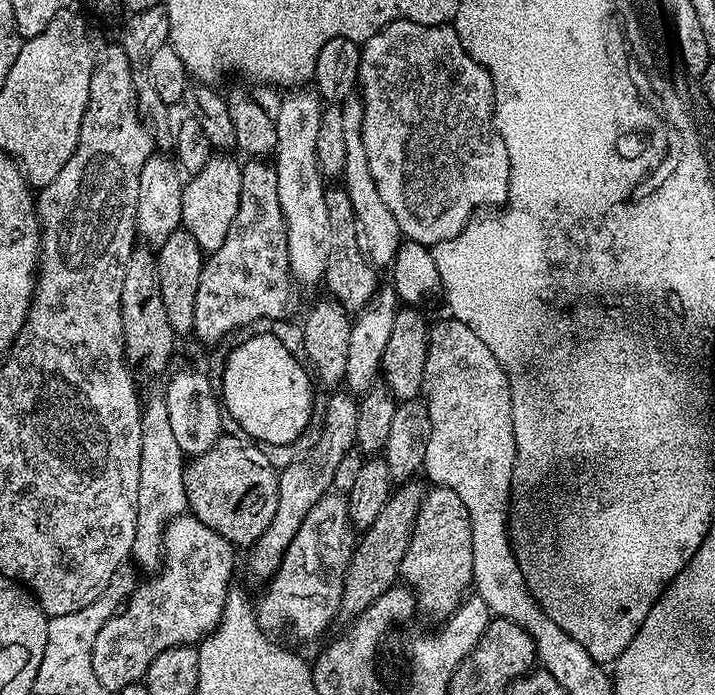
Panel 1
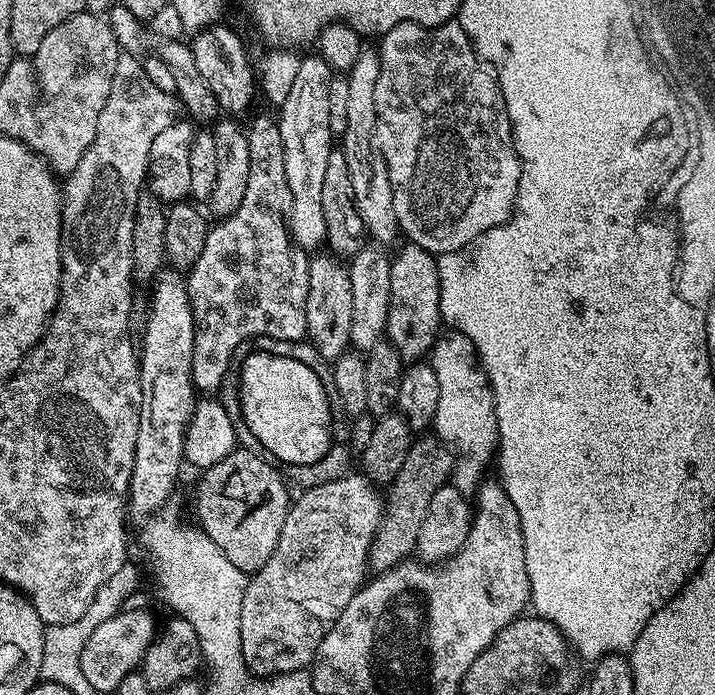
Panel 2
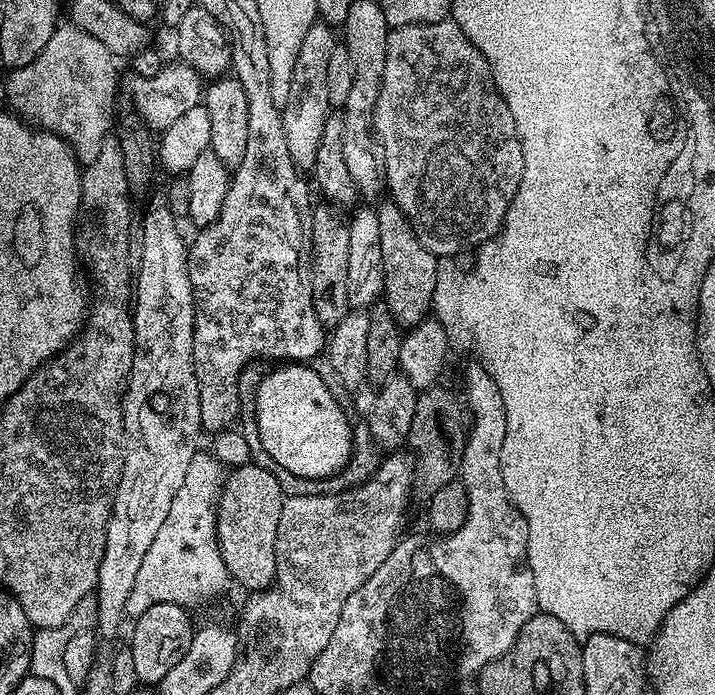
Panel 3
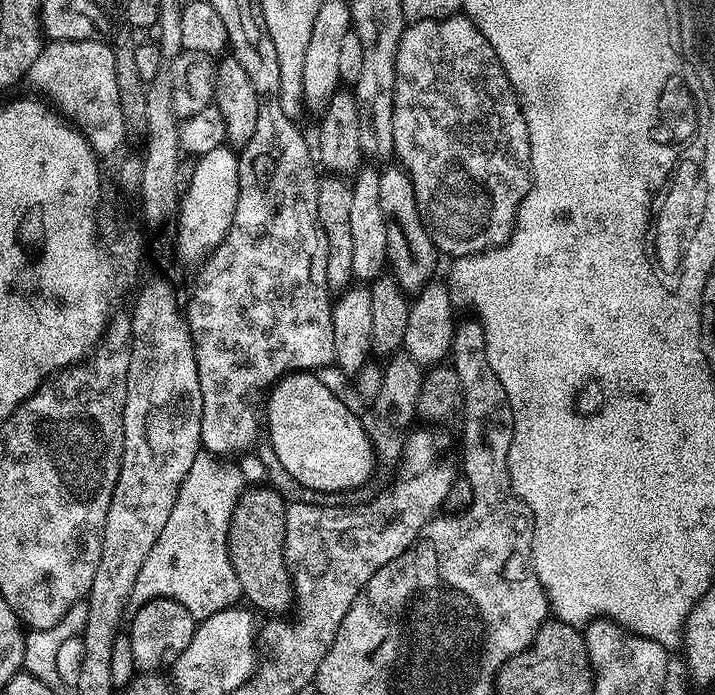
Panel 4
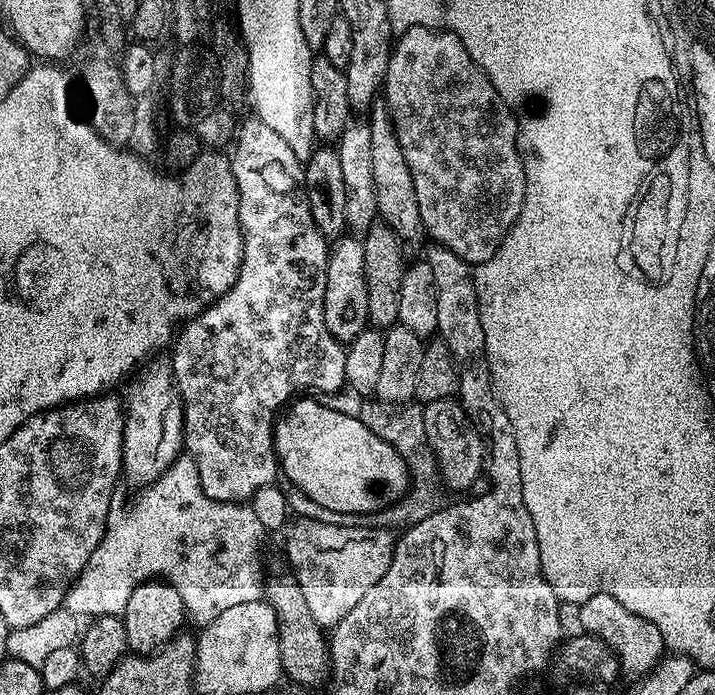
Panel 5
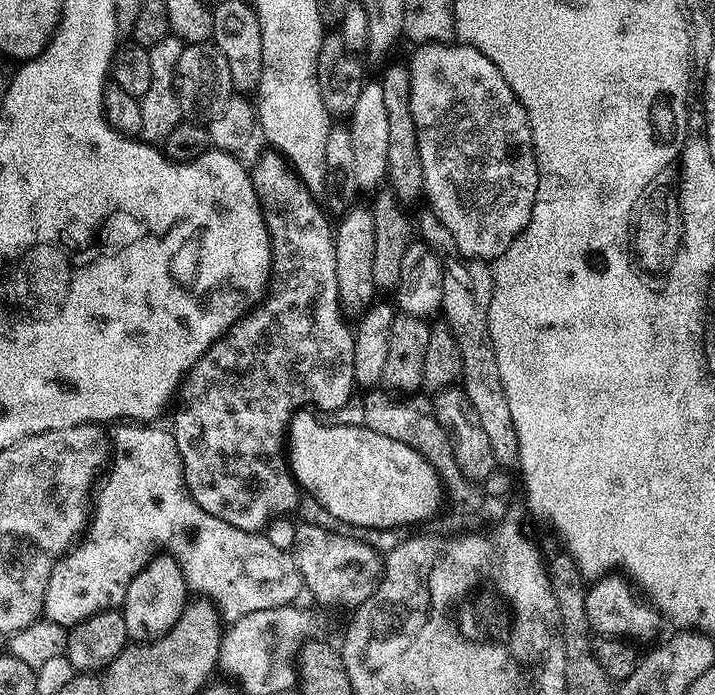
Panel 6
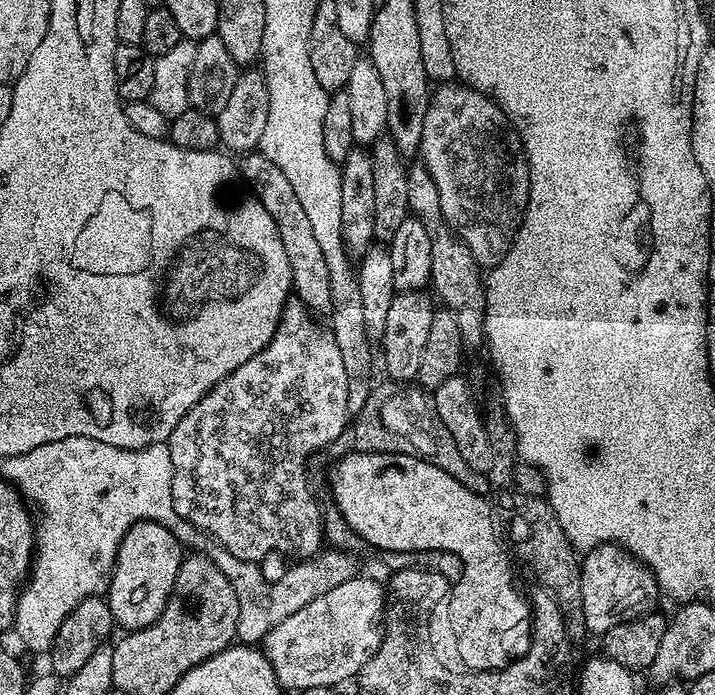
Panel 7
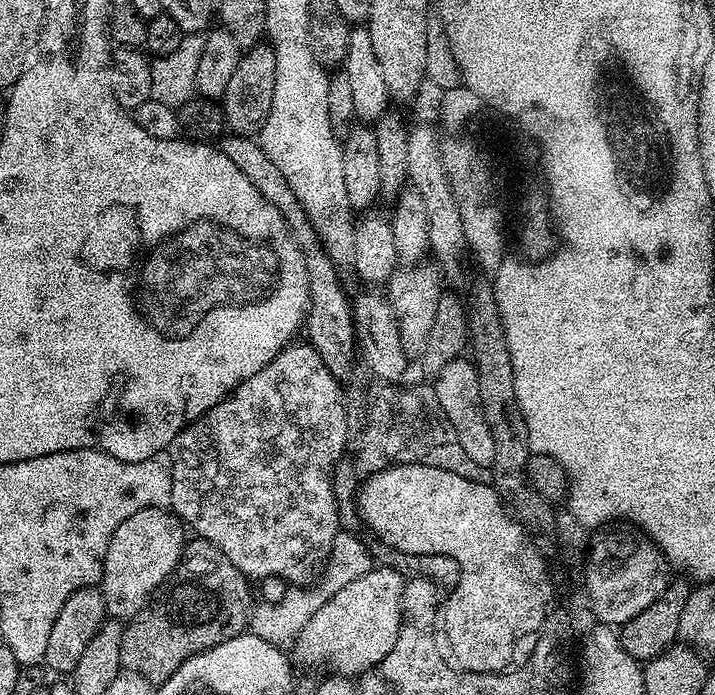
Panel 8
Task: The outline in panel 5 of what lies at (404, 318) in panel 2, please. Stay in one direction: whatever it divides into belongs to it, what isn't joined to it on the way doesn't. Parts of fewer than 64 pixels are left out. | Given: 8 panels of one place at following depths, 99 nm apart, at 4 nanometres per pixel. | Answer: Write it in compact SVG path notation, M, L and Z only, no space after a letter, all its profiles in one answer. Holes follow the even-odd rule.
M387 111L380 112L370 120L372 125L372 141L374 142L374 182L378 194L378 216L383 223L394 230L405 242L425 239L422 214L418 214L418 194L414 190L414 178L410 174L410 166L406 162L406 154L402 154L402 146L398 142L396 127Z

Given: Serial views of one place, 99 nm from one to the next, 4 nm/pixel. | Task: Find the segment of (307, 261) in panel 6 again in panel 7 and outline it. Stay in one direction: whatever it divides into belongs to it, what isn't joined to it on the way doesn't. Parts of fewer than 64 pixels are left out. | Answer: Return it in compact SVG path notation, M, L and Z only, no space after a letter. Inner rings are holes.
M297 298L289 299L284 305L284 313L280 316L278 326L272 332L270 342L260 349L258 354L248 357L246 362L238 366L238 370L227 373L222 382L218 382L208 393L197 402L190 411L174 426L170 438L166 442L170 450L170 462L174 470L172 479L172 497L174 510L184 520L196 527L201 533L209 532L216 539L215 543L224 547L230 554L239 560L263 561L263 556L271 552L285 552L292 558L312 558L321 551L320 543L324 540L324 520L320 517L320 508L312 497L312 488L308 485L308 459L315 452L323 450L327 444L332 444L350 424L348 415L348 395L346 394L346 369L342 362L342 350L338 348L335 334L327 327L324 328L315 320L310 309Z

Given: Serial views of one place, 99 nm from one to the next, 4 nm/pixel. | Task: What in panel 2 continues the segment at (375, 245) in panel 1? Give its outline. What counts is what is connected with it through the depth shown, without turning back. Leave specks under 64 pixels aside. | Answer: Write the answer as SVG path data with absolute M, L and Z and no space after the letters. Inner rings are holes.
M368 48L361 49L360 54L354 62L354 66L347 73L348 95L350 99L346 105L346 130L342 137L342 151L346 158L346 166L350 170L350 182L354 186L354 206L358 206L358 218L362 218L362 226L365 233L373 236L375 243L380 246L389 246L401 235L400 223L394 214L394 194L390 186L390 174L386 170L386 164L380 157L379 151L374 143L376 130L376 111L374 110L374 86L378 86L378 70L380 69L379 53Z

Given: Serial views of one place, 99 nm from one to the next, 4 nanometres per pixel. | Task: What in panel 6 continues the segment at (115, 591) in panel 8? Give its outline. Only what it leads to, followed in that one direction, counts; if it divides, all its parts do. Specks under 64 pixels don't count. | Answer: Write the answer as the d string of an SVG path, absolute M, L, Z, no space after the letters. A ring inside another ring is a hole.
M167 554L153 555L148 564L130 582L124 595L122 611L129 641L147 642L164 636L178 622L182 610L190 599L190 589L174 557Z

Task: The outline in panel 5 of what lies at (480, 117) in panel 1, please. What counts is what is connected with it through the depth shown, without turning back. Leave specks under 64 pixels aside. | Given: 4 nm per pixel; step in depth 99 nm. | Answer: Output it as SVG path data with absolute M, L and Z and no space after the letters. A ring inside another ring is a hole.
M416 26L406 30L395 41L390 58L389 74L386 81L386 96L392 124L396 127L398 142L402 146L402 154L406 154L406 162L410 166L410 174L414 178L414 190L418 194L418 214L422 214L424 231L435 243L443 248L449 248L458 258L462 258L470 265L481 264L494 258L504 247L506 234L514 226L518 214L522 210L524 201L524 158L518 143L518 121L516 113L508 107L508 103L501 98L498 90L490 82L490 78L476 64L476 59L468 52L466 46L451 30L440 32L439 27L423 28Z

